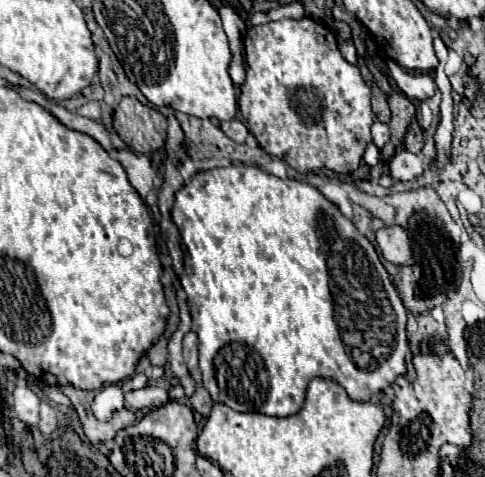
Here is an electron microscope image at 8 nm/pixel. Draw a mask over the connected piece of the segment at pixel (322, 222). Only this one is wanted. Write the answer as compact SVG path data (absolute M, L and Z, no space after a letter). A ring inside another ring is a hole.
M256 165L240 167L216 167L210 171L200 171L176 193L176 203L172 209L172 221L180 231L180 249L184 255L184 275L182 287L188 295L188 307L192 315L192 331L198 335L200 347L200 369L202 381L210 397L218 403L228 405L234 411L258 411L264 415L288 417L300 411L306 395L308 381L312 377L324 377L340 383L348 395L356 401L368 401L376 391L388 387L398 375L406 373L404 357L408 353L406 339L406 309L390 281L384 265L378 259L374 245L356 229L356 225L340 213L340 209L330 203L314 185L296 179L280 179Z

